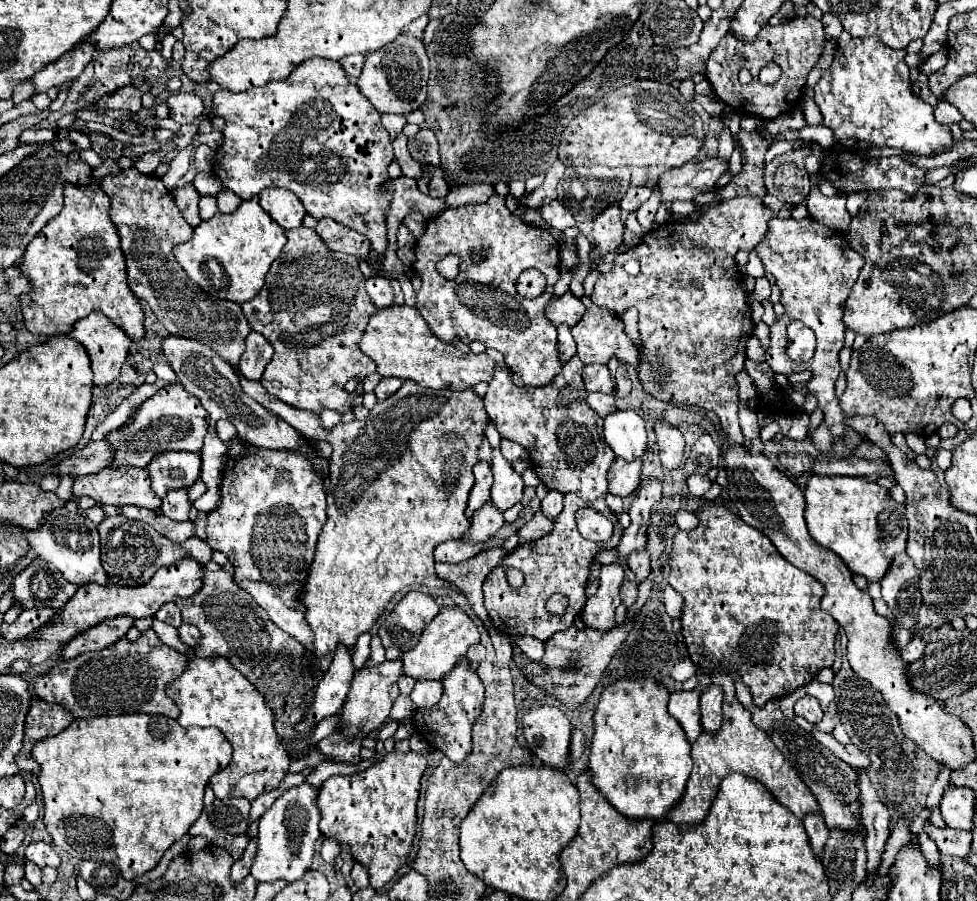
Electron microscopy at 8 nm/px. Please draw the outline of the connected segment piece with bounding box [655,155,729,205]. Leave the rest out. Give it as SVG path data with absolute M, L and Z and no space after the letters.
M713 155L703 161L687 163L679 169L665 171L655 187L661 191L661 199L667 205L671 205L677 199L691 201L695 195L713 191L717 179L727 169L729 169L729 161Z

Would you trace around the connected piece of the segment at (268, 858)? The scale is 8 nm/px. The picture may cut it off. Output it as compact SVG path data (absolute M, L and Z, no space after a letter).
M303 783L285 791L259 819L259 835L257 835L257 853L251 865L251 875L257 881L287 881L293 883L301 879L305 871L311 867L313 847L319 833L319 809L315 805L317 791Z

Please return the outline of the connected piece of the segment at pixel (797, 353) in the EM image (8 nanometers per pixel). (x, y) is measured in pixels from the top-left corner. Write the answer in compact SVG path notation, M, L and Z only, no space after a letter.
M801 321L789 323L789 357L799 363L807 363L815 353L815 333Z

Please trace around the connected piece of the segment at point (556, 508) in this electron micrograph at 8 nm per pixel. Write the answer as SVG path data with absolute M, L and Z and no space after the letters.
M549 491L541 501L541 513L553 521L561 513L561 509L563 509L563 495L559 491Z

